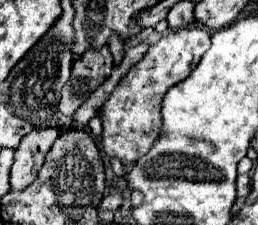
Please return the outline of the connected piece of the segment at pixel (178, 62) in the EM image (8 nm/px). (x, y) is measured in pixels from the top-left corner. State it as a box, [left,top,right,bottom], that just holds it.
[103,26,211,164]

